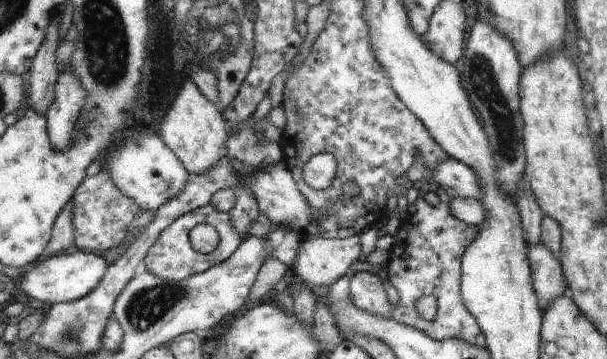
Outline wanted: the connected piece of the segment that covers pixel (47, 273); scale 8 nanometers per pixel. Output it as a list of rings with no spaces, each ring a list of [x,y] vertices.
[[[79,250],[70,255],[42,258],[22,273],[21,281],[16,284],[22,289],[19,297],[35,305],[45,307],[56,303],[80,300],[97,287],[107,268],[107,262],[101,256],[90,251],[84,253]]]

